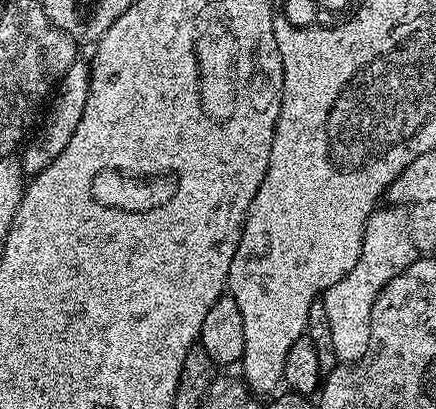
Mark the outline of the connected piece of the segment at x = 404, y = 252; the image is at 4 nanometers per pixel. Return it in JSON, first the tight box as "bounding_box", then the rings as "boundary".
{"bounding_box":[322,205,418,365],"boundary":[[[386,205],[372,212],[370,218],[364,223],[364,240],[362,241],[362,253],[358,257],[358,265],[342,277],[330,289],[325,291],[322,302],[326,309],[326,317],[330,321],[330,337],[334,340],[334,353],[341,364],[351,365],[357,359],[362,358],[370,345],[370,313],[374,309],[374,301],[378,293],[398,273],[402,273],[418,258],[414,249],[414,241],[410,241],[410,225],[408,224],[408,212],[400,205]]]}

